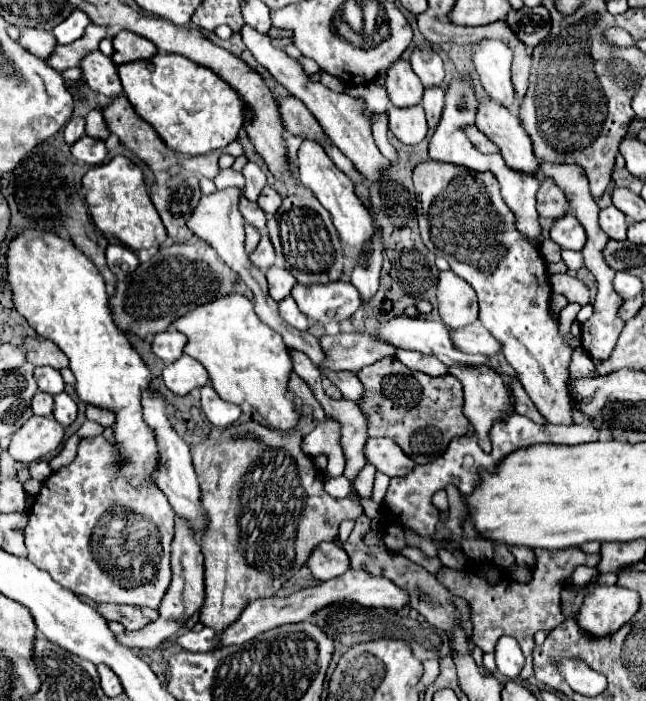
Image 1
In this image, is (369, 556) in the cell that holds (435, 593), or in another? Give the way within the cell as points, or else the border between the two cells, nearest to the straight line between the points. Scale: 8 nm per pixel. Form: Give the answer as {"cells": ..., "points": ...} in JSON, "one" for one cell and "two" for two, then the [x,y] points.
{"cells":"one","points":[[376,562]]}

